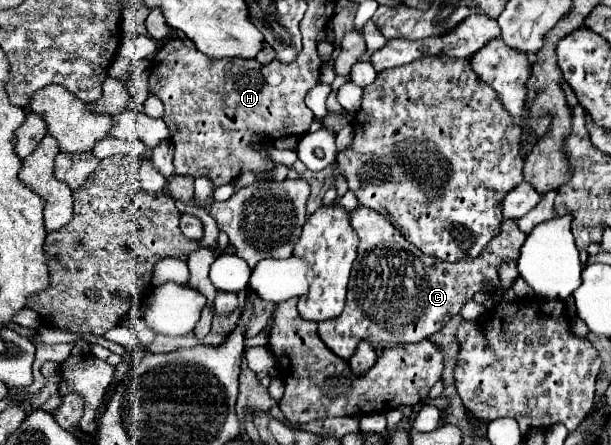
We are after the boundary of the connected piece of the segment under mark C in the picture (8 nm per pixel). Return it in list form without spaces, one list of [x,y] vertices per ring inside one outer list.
[[[358,206],[350,214],[350,224],[360,242],[358,258],[354,260],[348,282],[346,308],[336,320],[318,324],[322,342],[342,360],[350,360],[362,340],[368,340],[374,350],[384,350],[400,344],[420,342],[440,332],[444,324],[458,314],[476,292],[480,292],[480,284],[484,280],[492,282],[494,286],[500,284],[498,266],[502,260],[518,258],[526,240],[526,234],[518,230],[516,220],[504,220],[500,234],[486,244],[478,258],[452,264],[420,252],[390,224],[388,218],[372,208]]]

